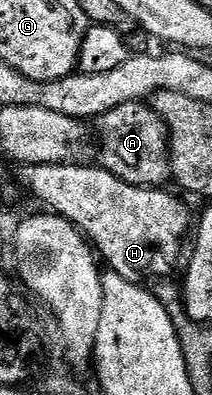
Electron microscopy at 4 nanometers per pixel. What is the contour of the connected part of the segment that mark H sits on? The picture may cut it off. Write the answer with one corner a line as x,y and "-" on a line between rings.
83,162
28,164
22,169
23,180
27,188
56,216
64,216
74,224
84,237
93,245
94,251
101,257
102,263
121,278
134,284
143,284
147,280
166,277
167,267
179,256
183,248
183,239
188,239
193,228
192,209
182,199
170,196
163,188
138,188
121,182
104,168
92,166
86,168

